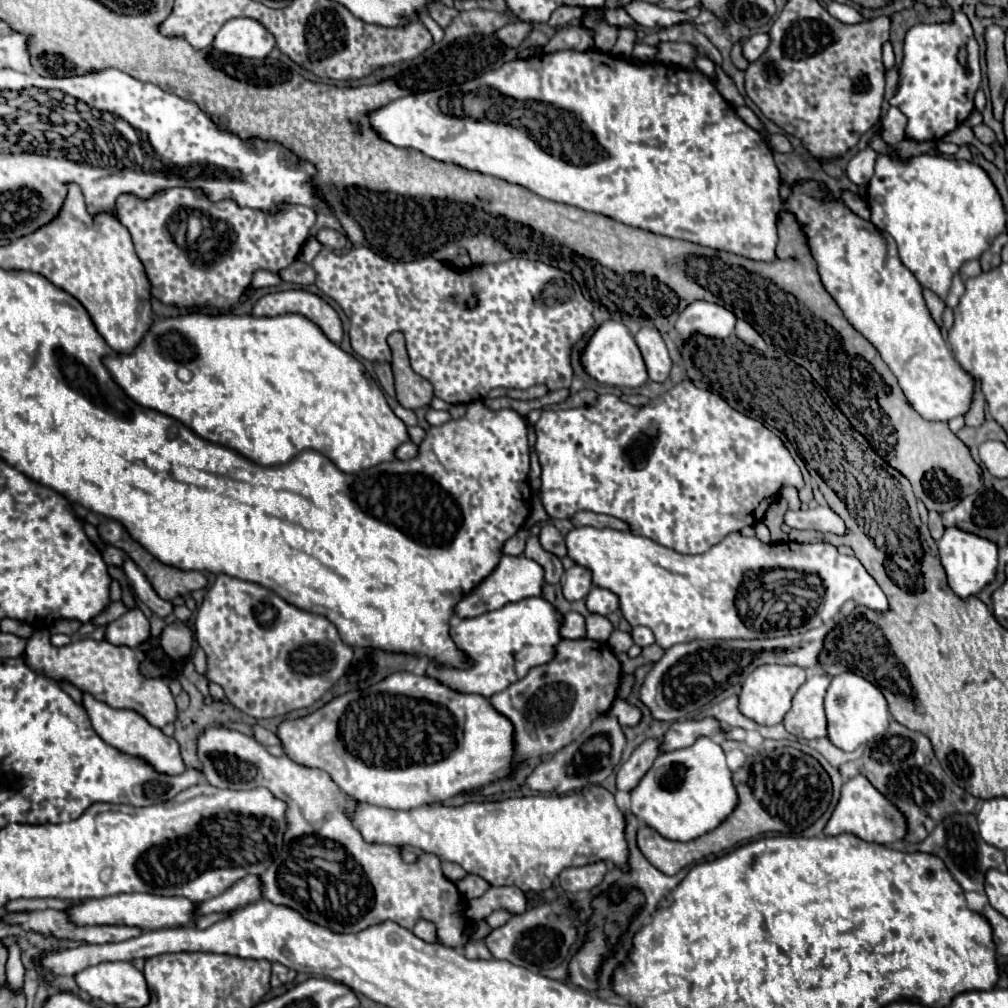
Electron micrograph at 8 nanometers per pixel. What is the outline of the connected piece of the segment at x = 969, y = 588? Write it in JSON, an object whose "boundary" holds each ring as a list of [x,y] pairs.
{"boundary":[[[948,527],[938,541],[940,559],[948,575],[948,583],[952,591],[962,597],[974,597],[978,595],[986,585],[990,585],[996,577],[996,565],[998,565],[998,547],[992,545],[992,541],[984,541],[982,537],[976,537],[972,533],[964,533],[956,527]]]}

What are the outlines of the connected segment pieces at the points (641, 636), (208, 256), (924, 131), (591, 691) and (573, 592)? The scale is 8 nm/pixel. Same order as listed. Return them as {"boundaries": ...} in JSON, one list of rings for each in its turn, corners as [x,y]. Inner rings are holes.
{"boundaries":[[[[634,627],[632,629],[632,639],[636,645],[640,647],[648,647],[654,645],[654,633],[648,627]]],[[[168,189],[168,193],[156,193],[148,201],[120,197],[116,215],[132,235],[158,301],[178,309],[210,307],[222,311],[240,301],[258,269],[278,273],[294,263],[316,221],[316,213],[302,205],[288,205],[284,213],[268,217],[254,209],[240,209],[232,201],[212,203],[192,189]],[[190,219],[198,219],[198,233],[188,233]]],[[[958,11],[958,13],[952,13],[950,21],[930,23],[930,25],[918,23],[908,29],[908,33],[904,37],[904,57],[902,57],[902,65],[900,65],[900,81],[898,81],[898,87],[890,99],[890,105],[898,107],[908,117],[908,125],[904,131],[908,139],[912,139],[912,141],[938,141],[944,135],[952,133],[960,123],[964,123],[972,115],[974,95],[976,95],[980,83],[982,83],[980,47],[978,47],[978,41],[974,37],[974,31],[972,31],[968,17],[962,11]],[[962,47],[966,47],[968,55],[970,55],[968,57],[970,75],[964,73],[964,67],[956,59],[956,55]]],[[[562,639],[556,647],[556,657],[550,663],[530,669],[528,675],[508,689],[490,697],[492,705],[504,713],[516,729],[516,771],[510,779],[482,787],[482,793],[518,789],[524,777],[548,755],[572,743],[588,725],[604,715],[618,695],[620,663],[608,643],[592,639]]],[[[572,565],[562,577],[562,591],[568,601],[578,601],[592,589],[592,571],[582,565]]]]}

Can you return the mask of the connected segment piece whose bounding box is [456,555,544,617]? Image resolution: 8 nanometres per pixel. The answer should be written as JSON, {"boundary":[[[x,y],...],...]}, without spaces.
{"boundary":[[[504,555],[500,559],[500,565],[494,569],[494,573],[490,577],[486,577],[470,595],[466,595],[456,605],[456,615],[458,617],[478,617],[482,613],[500,609],[506,603],[516,603],[526,597],[540,597],[542,587],[544,587],[544,569],[536,561],[532,561],[524,555],[518,555],[518,557]]]}

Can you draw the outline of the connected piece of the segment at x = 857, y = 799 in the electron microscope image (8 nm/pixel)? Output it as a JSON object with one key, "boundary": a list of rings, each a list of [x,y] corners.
{"boundary":[[[858,775],[844,783],[842,797],[824,829],[824,835],[832,835],[832,837],[842,833],[852,833],[864,841],[890,845],[906,839],[908,823],[906,823],[906,817],[898,811],[898,807],[888,797],[884,797],[864,775]]]}

